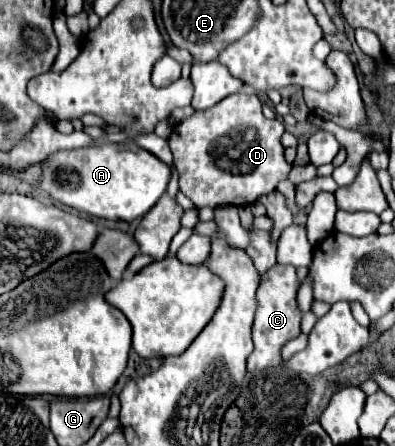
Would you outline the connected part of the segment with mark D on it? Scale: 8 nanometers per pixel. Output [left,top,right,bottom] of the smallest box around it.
[169,93,291,207]

